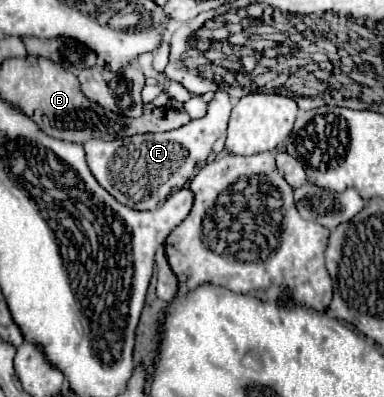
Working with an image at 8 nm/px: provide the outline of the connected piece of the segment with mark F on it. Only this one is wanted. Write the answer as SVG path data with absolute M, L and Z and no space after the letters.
M216 91L216 99L208 105L206 117L190 121L180 129L168 133L120 137L114 141L90 139L84 143L88 167L94 173L96 181L118 203L138 211L156 209L172 191L182 189L184 183L194 175L196 167L210 157L214 141L226 133L230 109L230 97L224 91Z

